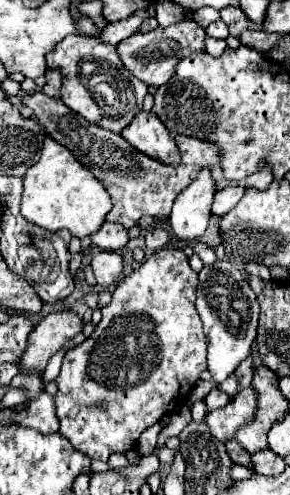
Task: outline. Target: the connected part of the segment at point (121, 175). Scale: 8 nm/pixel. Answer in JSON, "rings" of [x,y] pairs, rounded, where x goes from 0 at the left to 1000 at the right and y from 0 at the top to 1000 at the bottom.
{"rings":[[[148,186],[72,190],[66,198],[86,214],[100,214],[114,222],[114,230],[155,255],[169,275],[190,287],[210,287],[217,295],[231,295],[252,307],[252,315],[369,380],[369,388],[390,404],[390,424],[383,424],[383,432],[369,432],[369,448],[431,444],[431,448],[410,448],[431,461],[466,457],[486,436],[548,436],[548,432],[583,436],[603,396],[672,364],[672,352],[686,352],[686,343],[700,335],[714,335],[741,352],[748,380],[797,376],[797,372],[834,372],[838,378],[914,384],[914,376],[928,376],[934,364],[945,362],[934,339],[900,335],[879,352],[852,356],[845,364],[790,368],[762,343],[755,299],[721,283],[686,283],[666,275],[610,273],[603,277],[607,291],[617,291],[617,303],[624,303],[624,331],[617,335],[555,335],[555,327],[534,327],[528,319],[479,311],[424,275],[383,271],[369,263],[341,263],[341,255],[300,246],[293,238],[272,238],[272,230],[238,222],[210,198],[176,198]]]}

